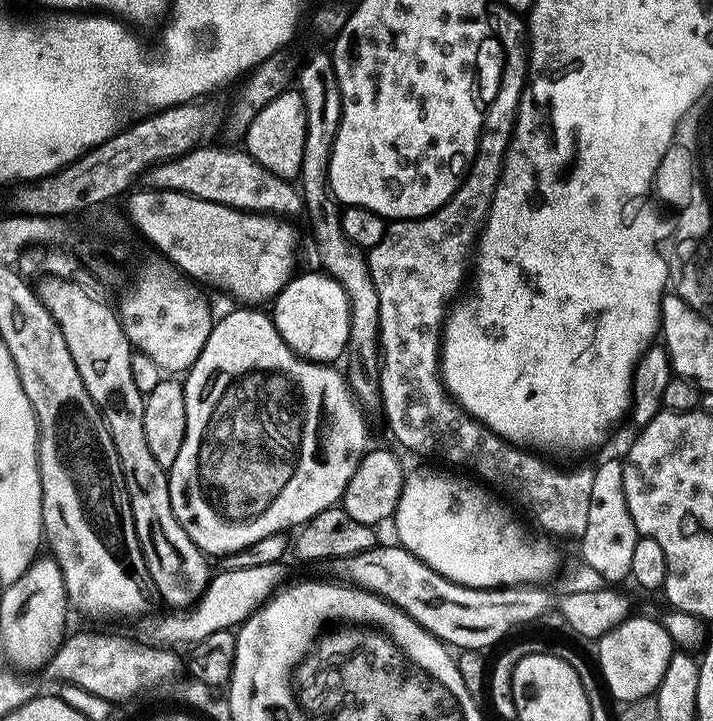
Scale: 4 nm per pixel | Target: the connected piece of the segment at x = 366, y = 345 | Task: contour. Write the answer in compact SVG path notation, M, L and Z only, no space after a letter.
M327 51L316 52L298 68L298 91L306 102L306 150L302 150L302 166L298 177L298 192L304 195L304 208L308 211L308 224L312 227L312 244L316 247L319 267L342 286L348 299L348 347L346 381L351 394L363 407L379 409L380 393L380 315L378 314L378 290L370 278L368 257L342 230L340 217L342 205L330 186L330 158L342 118L342 98L331 55Z

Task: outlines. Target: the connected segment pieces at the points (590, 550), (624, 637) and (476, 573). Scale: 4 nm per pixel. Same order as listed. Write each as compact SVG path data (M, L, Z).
M619 457L608 458L593 471L586 530L580 538L583 563L596 570L605 583L620 584L622 580L627 581L632 573L631 556L639 537L630 518L629 507L626 506L623 461Z
M628 616L621 624L599 637L596 656L600 659L600 672L612 691L612 696L621 702L631 702L651 697L660 687L674 645L670 634L659 619L651 620L648 616Z
M440 468L409 471L403 479L394 513L396 536L400 539L397 541L406 551L426 562L426 566L455 584L488 589L547 585L547 580L560 568L560 552L552 545L553 537L539 531L531 532L498 497L487 492L489 489L483 483L472 480Z

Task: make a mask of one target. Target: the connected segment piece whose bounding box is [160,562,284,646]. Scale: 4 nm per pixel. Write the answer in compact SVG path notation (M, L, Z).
M279 562L266 566L246 566L246 570L224 568L220 572L217 571L209 580L208 589L204 591L191 611L187 615L172 614L172 617L161 626L161 634L168 640L177 640L180 644L195 646L199 640L206 638L206 634L214 634L214 630L235 629L272 599L274 593L281 587L280 579L284 576L283 566L284 564Z

